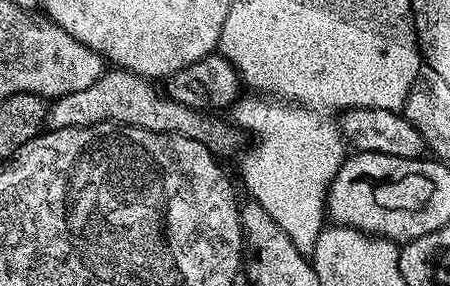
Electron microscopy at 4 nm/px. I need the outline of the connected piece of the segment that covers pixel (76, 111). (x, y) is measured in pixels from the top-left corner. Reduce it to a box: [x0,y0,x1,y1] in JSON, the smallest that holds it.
[46,70,243,154]

